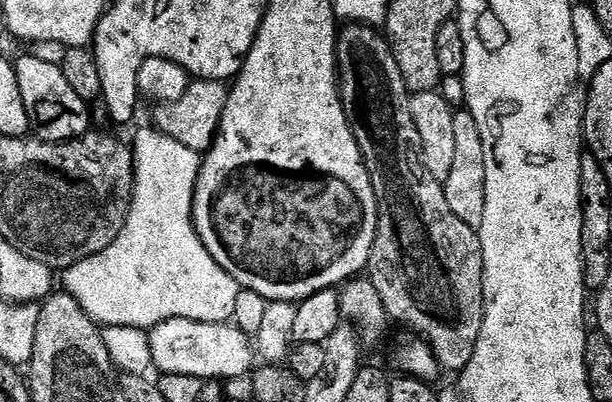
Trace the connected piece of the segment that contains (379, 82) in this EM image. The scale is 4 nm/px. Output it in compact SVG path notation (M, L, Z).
M346 24L338 31L338 81L340 83L340 101L346 110L348 124L354 129L354 140L357 142L362 160L367 172L370 173L370 189L373 190L378 201L378 227L376 228L376 240L370 245L370 261L368 263L368 279L378 291L383 308L391 319L394 318L402 326L407 326L411 330L411 335L417 336L426 345L432 348L436 356L439 367L443 371L454 370L461 372L472 356L476 352L476 340L480 340L480 328L484 324L484 312L486 311L486 301L484 300L484 252L478 239L478 231L473 230L468 224L460 220L452 208L448 208L446 199L446 188L441 181L438 182L430 175L431 167L422 163L422 154L418 149L423 149L424 142L420 132L416 128L416 120L412 120L410 111L410 99L412 97L404 84L404 76L400 72L400 64L396 64L394 51L390 49L390 43L373 26L363 26L361 24Z

